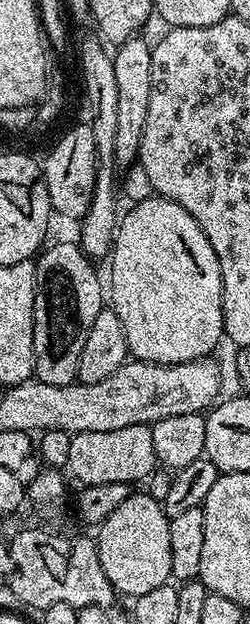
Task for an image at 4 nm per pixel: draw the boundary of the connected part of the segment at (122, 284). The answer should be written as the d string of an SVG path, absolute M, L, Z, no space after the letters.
M153 195L150 200L132 203L127 212L122 213L115 230L115 243L111 249L109 263L111 263L111 284L109 280L109 304L115 309L117 318L121 318L121 326L125 326L128 353L134 359L149 364L184 364L190 360L202 360L212 355L211 351L224 339L223 331L223 283L221 282L221 266L217 262L217 254L213 254L213 246L209 238L197 226L197 222L181 206L172 200L165 200L161 196Z

